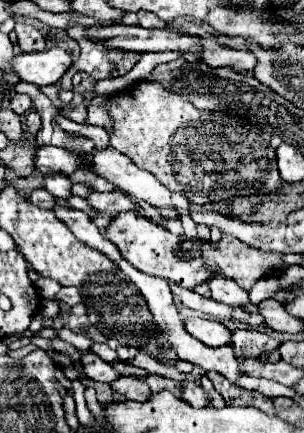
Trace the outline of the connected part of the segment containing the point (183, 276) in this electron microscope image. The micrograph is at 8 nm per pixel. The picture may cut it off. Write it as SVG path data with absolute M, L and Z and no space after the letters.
M134 212L116 214L110 222L110 226L106 228L104 236L108 236L108 240L112 240L112 244L116 244L116 248L120 250L124 260L128 260L140 272L150 274L150 276L160 276L160 278L164 278L168 282L176 282L184 288L194 288L194 286L206 282L210 278L210 274L220 270L222 274L232 278L242 290L250 292L252 286L256 284L256 280L268 276L274 270L284 270L284 266L280 262L282 254L260 252L260 250L250 248L230 236L224 236L216 248L210 242L202 242L202 240L198 240L198 242L184 240L182 242L182 238L172 236L166 228L160 228L158 224L154 224L146 218L140 218Z

